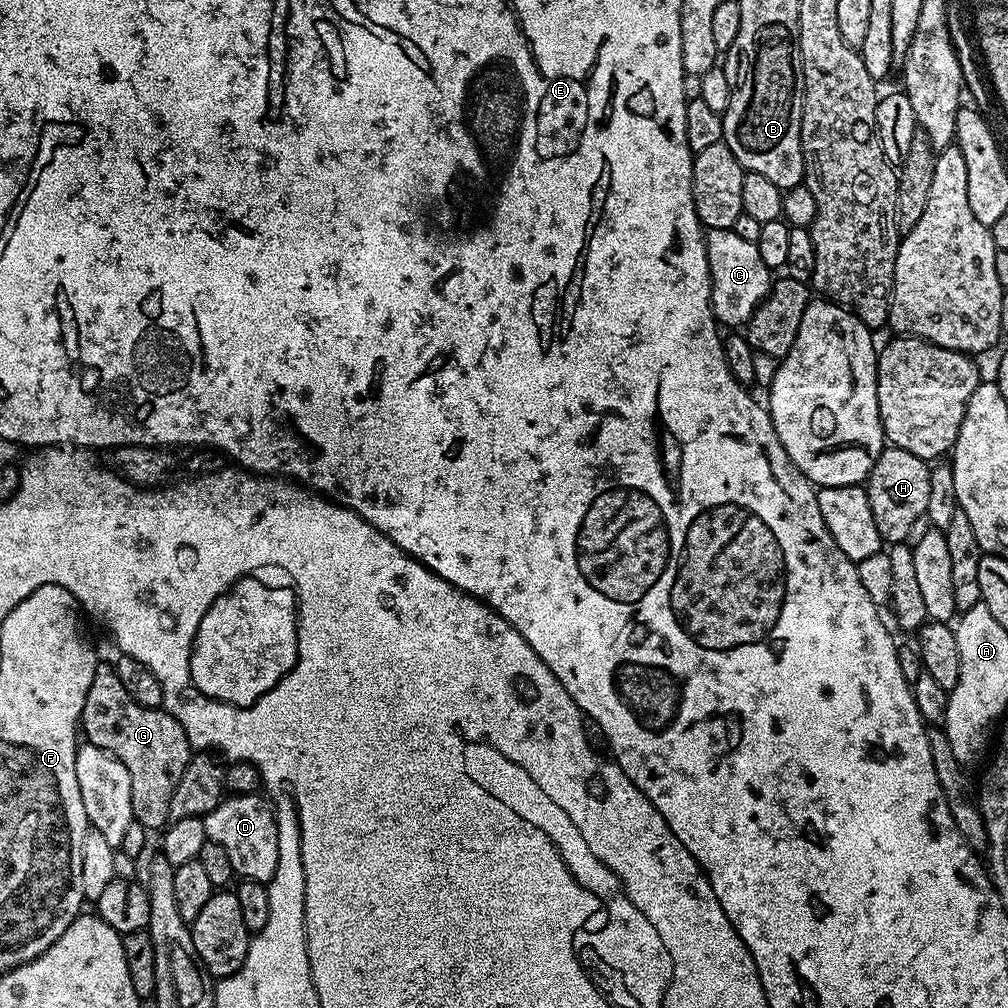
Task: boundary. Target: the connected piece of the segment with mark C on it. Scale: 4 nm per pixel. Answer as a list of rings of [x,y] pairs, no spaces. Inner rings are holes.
[[[732,228],[707,229],[704,233],[704,245],[706,262],[710,268],[710,302],[717,325],[724,327],[725,324],[728,330],[739,329],[747,325],[754,310],[758,310],[758,306],[772,288],[773,269],[768,268],[766,262],[762,262],[758,246],[754,242],[744,241],[739,234],[734,234]]]

